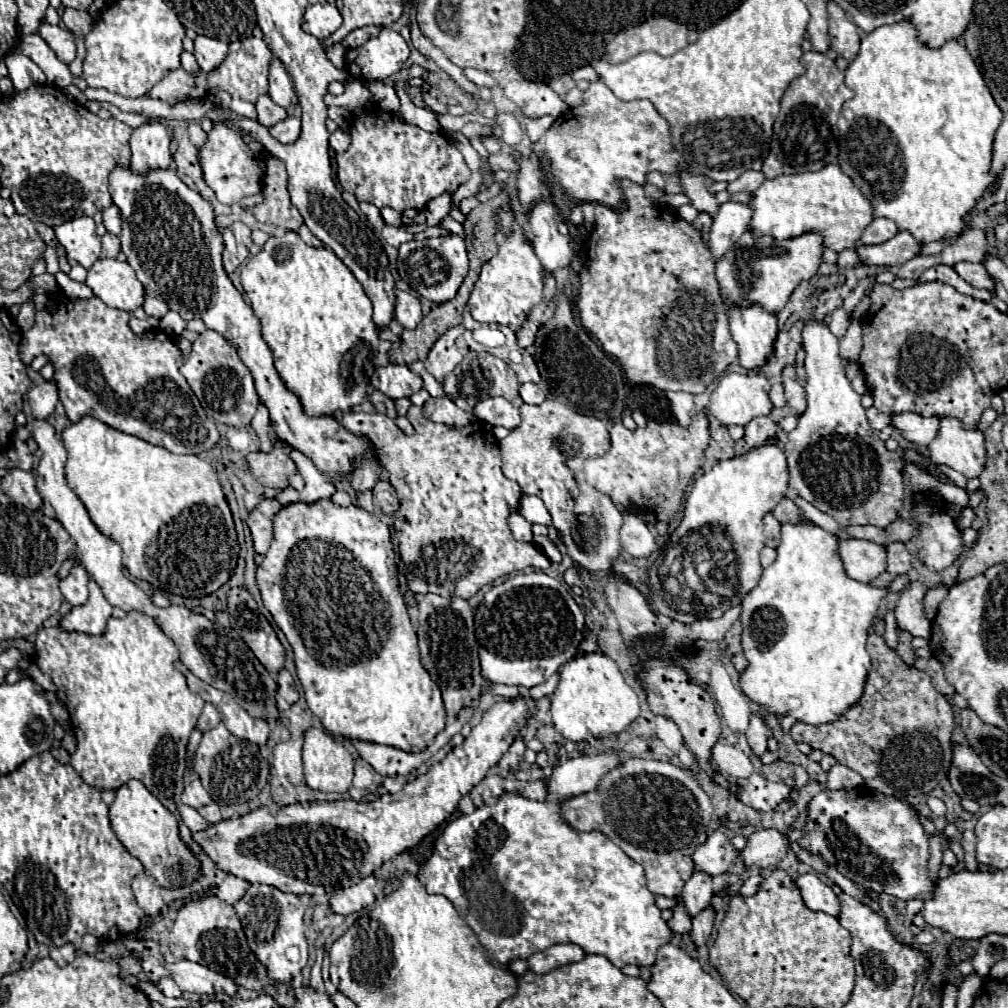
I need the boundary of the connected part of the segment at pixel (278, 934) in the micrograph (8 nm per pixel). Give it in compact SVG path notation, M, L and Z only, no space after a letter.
M251 884L245 898L235 904L243 924L247 944L257 960L267 968L267 976L277 984L287 984L307 964L307 940L303 934L303 912L299 896L285 894L273 886Z

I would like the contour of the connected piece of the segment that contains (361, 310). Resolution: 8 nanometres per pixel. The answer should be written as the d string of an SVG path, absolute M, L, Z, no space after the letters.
M287 232L281 238L269 238L261 252L241 268L241 286L245 296L261 322L261 334L275 356L275 368L293 392L307 416L331 416L337 410L345 412L367 398L369 374L365 360L377 352L379 336L371 316L371 300L363 294L357 278L349 268L335 258L333 250L309 248L297 232Z

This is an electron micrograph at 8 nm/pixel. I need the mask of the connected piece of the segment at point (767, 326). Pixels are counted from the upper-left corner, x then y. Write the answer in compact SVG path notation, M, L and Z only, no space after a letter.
M749 306L747 310L729 308L729 330L739 344L739 364L747 370L757 370L773 356L773 344L777 340L777 318Z

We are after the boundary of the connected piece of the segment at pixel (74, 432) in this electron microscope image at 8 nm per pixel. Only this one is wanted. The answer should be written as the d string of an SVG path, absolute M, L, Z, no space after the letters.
M91 416L65 428L61 438L67 450L65 478L69 488L85 504L99 532L123 548L123 568L133 578L147 580L151 586L183 598L209 596L231 578L239 558L239 542L223 488L207 460L193 454L171 454L161 446L111 430Z

